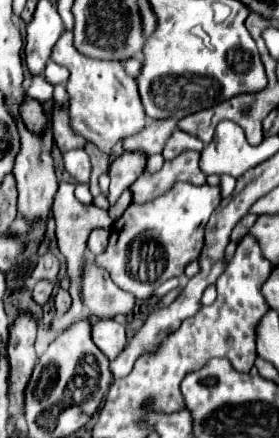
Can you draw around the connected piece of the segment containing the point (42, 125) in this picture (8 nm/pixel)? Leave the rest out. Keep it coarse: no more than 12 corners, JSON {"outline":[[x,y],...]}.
{"outline":[[24,97],[20,117],[28,129],[44,133],[48,117],[42,105]]}

